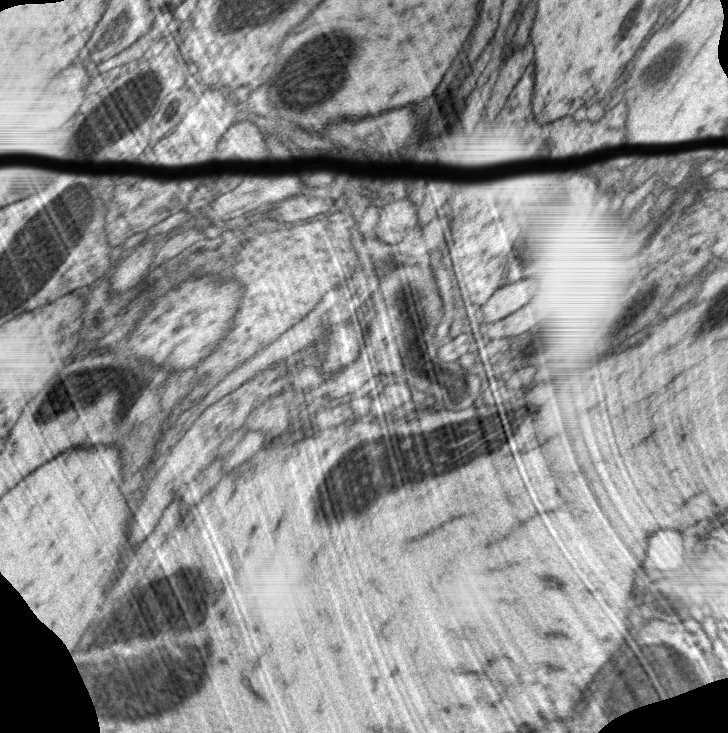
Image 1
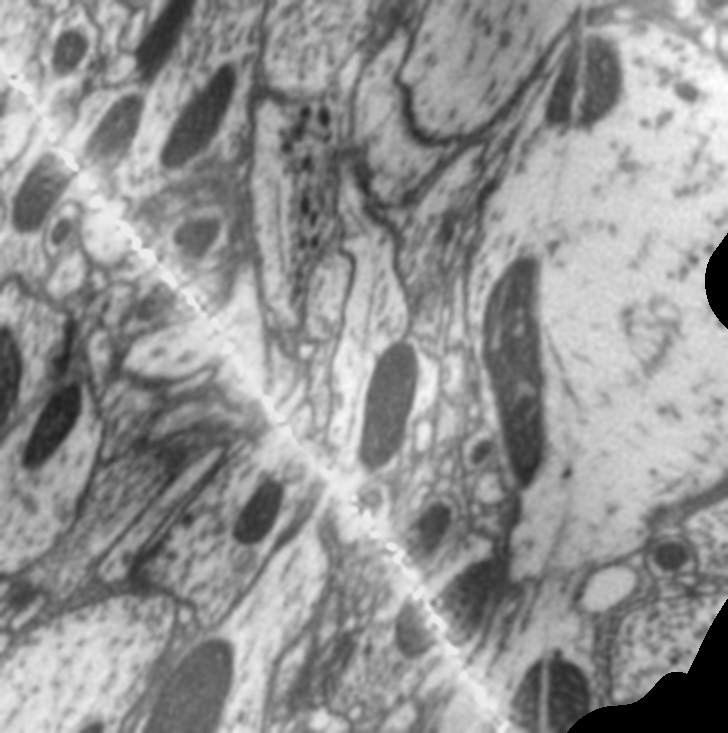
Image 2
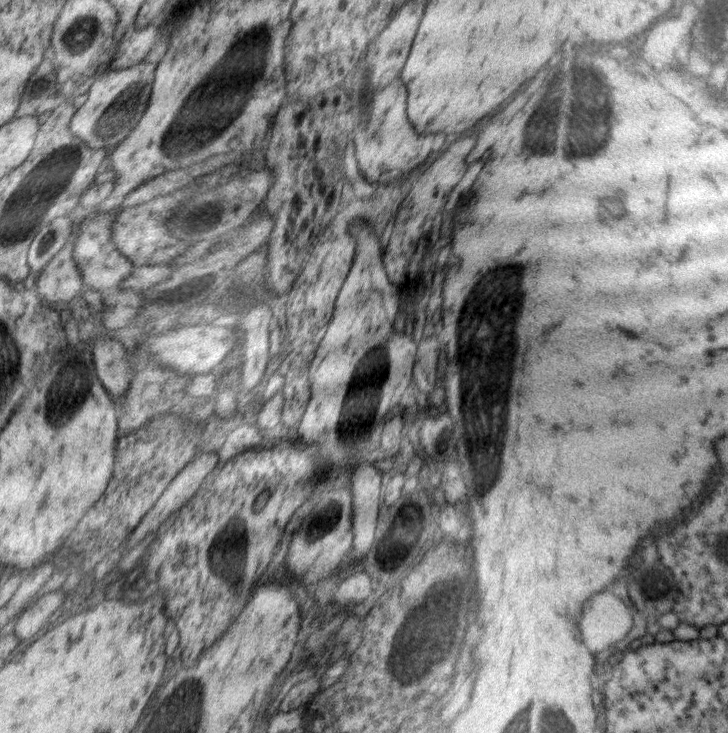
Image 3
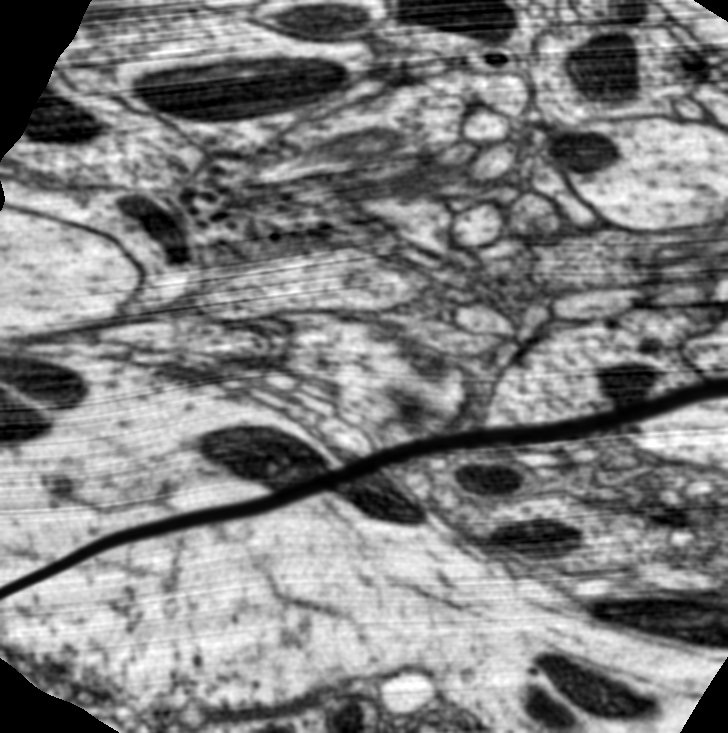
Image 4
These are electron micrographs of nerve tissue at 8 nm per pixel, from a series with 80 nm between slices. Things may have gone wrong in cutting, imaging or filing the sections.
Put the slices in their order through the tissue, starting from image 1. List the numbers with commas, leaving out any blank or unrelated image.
1, 4, 3, 2

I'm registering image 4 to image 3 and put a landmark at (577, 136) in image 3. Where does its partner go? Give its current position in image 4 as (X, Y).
(21, 415)

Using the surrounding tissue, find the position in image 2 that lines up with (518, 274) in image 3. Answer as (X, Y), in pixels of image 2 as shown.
(523, 271)

